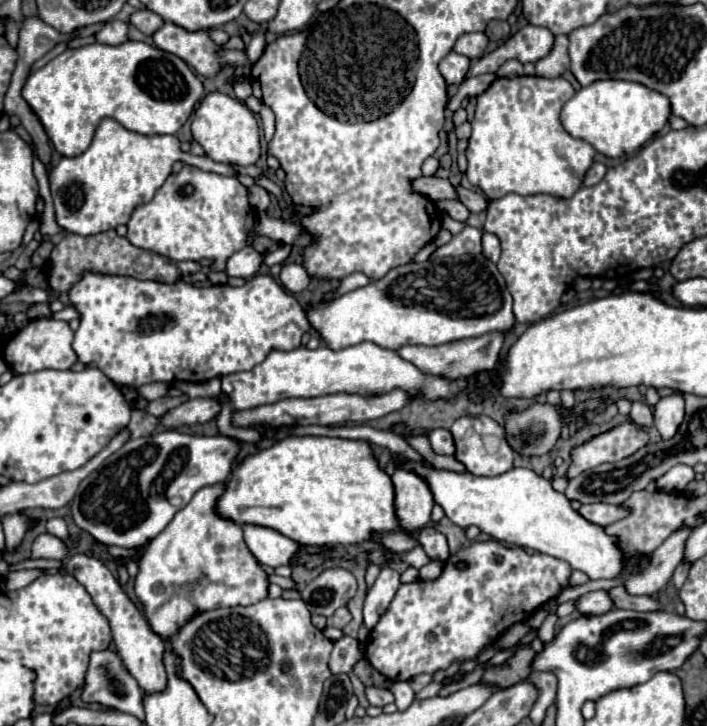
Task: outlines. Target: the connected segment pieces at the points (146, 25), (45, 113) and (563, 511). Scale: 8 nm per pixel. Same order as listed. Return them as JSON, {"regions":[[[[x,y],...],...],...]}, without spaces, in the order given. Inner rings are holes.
{"regions":[[[[140,9],[140,11],[134,11],[130,15],[130,23],[136,29],[140,29],[144,35],[152,35],[164,23],[164,19],[160,15],[156,15],[156,13],[148,11],[148,9]]],[[[126,41],[114,47],[92,43],[80,49],[66,49],[64,53],[48,61],[42,69],[34,71],[22,87],[22,97],[26,99],[34,115],[42,119],[42,125],[46,129],[50,143],[64,157],[76,157],[84,153],[92,141],[92,135],[98,123],[104,117],[112,117],[118,123],[122,123],[126,129],[142,133],[142,135],[150,135],[150,137],[176,135],[178,129],[190,117],[202,93],[204,93],[204,87],[200,79],[196,77],[196,73],[192,73],[192,69],[182,59],[140,41]]],[[[392,453],[392,463],[398,469],[406,469],[422,477],[434,501],[444,509],[446,517],[458,527],[476,525],[482,533],[500,543],[516,547],[528,547],[538,553],[566,561],[572,569],[584,571],[590,579],[616,579],[622,571],[622,553],[616,547],[614,537],[606,535],[600,525],[588,523],[578,515],[570,501],[552,489],[550,481],[536,475],[532,469],[510,469],[498,477],[476,477],[468,471],[456,473],[448,469],[436,469],[422,461],[410,461]]]]}

